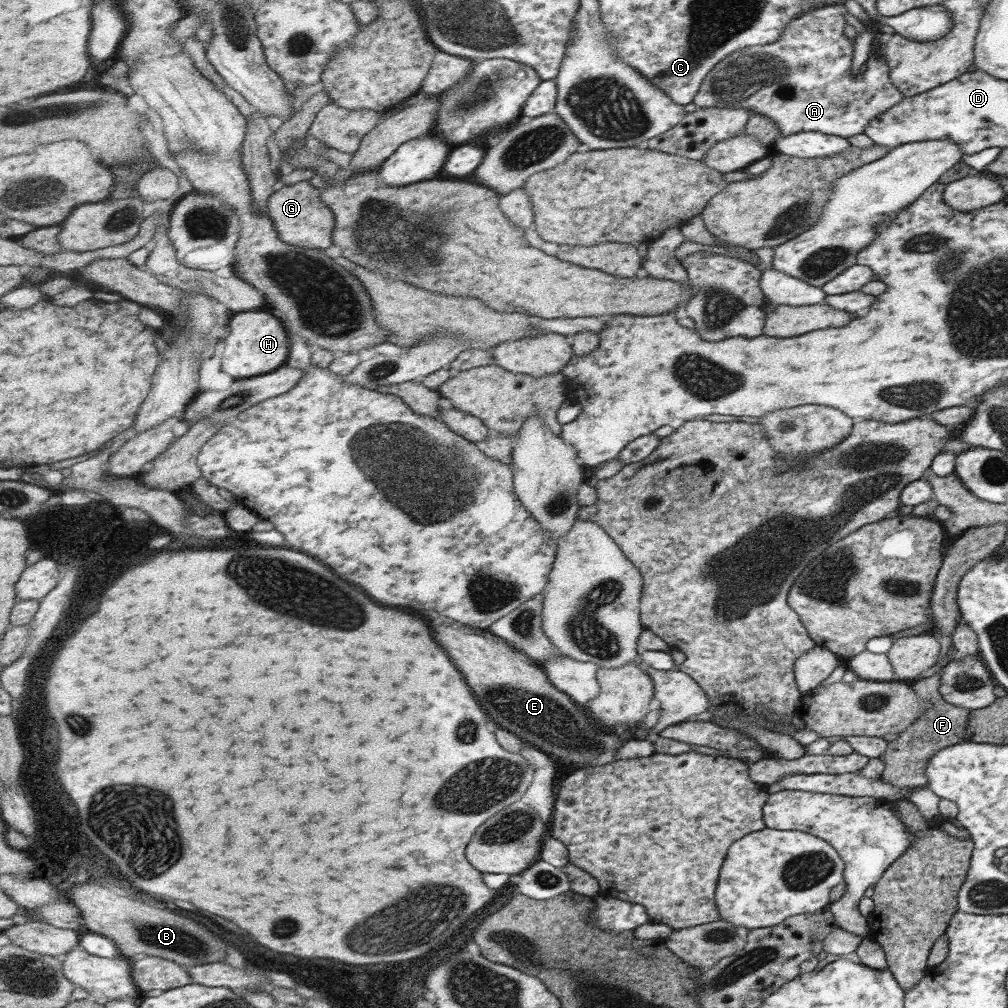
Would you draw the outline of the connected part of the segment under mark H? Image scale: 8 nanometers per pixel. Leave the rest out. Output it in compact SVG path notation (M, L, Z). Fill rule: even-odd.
M270 309L241 311L231 319L231 332L221 353L222 370L233 378L266 375L283 367L290 359L291 336L279 316Z

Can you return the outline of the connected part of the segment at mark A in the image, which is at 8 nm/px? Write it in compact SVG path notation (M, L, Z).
M845 7L816 8L787 24L773 43L745 47L726 56L727 62L733 62L738 54L759 52L759 90L743 100L741 106L751 115L766 116L778 124L781 138L797 132L817 132L843 139L863 135L871 119L904 99L890 81L890 68L883 57L869 55L859 74L851 74L852 39L843 36L843 18L837 12L845 12Z

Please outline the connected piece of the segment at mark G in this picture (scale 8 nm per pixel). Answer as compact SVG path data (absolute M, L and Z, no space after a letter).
M308 180L289 186L280 184L271 196L265 214L274 221L279 236L287 244L311 249L331 248L335 243L336 220L325 201L325 190L315 188Z

